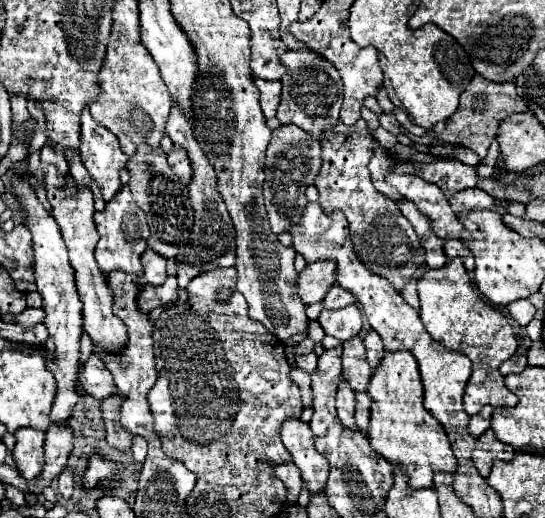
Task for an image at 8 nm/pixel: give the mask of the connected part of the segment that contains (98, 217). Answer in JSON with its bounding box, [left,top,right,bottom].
[94,186,148,276]

